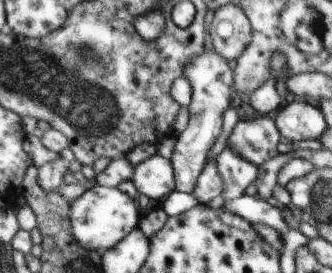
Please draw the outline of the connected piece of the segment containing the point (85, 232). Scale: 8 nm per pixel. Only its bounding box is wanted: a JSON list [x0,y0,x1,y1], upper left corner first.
[69,184,140,252]

